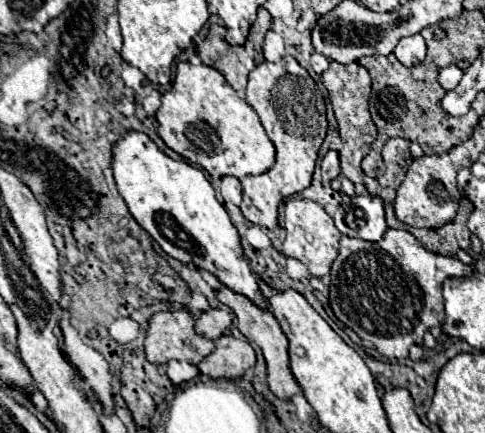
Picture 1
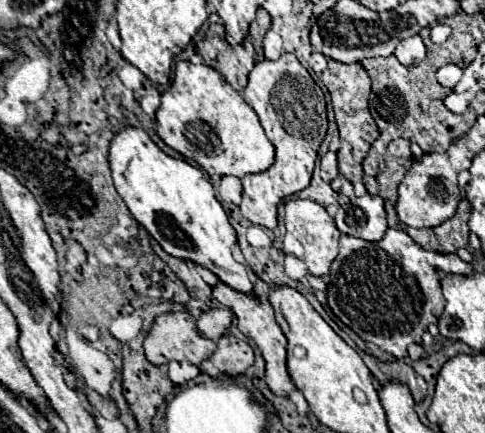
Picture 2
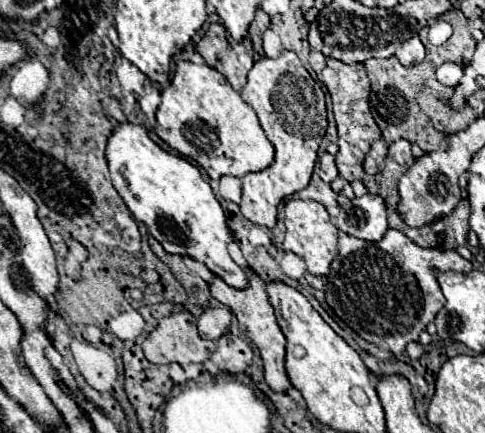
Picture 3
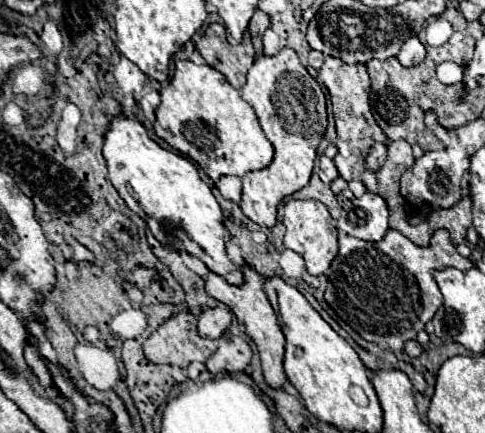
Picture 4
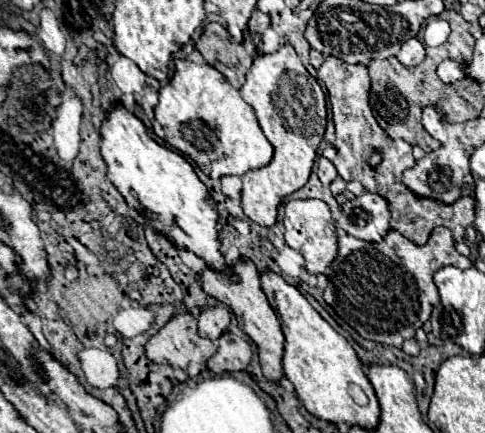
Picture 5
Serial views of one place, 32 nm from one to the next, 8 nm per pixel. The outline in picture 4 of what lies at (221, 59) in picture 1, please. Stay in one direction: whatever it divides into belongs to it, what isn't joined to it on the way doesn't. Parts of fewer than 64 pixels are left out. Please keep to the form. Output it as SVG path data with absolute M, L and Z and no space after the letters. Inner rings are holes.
M210 24L204 36L196 42L196 48L206 64L224 74L234 88L242 88L248 70L254 63L255 51L249 42L251 37L248 35L243 41L245 42L228 44L226 28L222 24Z

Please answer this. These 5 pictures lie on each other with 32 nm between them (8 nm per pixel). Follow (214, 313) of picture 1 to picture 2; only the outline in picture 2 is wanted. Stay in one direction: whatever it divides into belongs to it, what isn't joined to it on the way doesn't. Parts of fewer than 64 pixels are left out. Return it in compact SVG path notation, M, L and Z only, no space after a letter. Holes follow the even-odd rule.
M212 308L212 310L202 312L202 316L196 320L196 328L204 338L218 340L222 334L226 334L226 330L230 328L230 322L232 322L230 310Z

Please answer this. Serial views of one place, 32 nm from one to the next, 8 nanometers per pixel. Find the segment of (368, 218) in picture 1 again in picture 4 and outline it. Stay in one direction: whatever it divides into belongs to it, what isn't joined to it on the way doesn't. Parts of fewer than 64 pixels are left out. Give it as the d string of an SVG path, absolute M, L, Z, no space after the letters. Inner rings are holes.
M366 192L362 198L348 200L342 206L336 228L354 238L378 242L388 232L388 208L378 194Z

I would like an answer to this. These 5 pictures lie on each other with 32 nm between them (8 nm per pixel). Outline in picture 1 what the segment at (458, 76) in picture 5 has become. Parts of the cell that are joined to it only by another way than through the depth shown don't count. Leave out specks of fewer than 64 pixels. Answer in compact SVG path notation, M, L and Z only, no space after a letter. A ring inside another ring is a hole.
M446 66L440 70L440 76L438 76L438 82L444 90L452 90L456 88L456 84L462 80L462 70L456 68L456 66Z

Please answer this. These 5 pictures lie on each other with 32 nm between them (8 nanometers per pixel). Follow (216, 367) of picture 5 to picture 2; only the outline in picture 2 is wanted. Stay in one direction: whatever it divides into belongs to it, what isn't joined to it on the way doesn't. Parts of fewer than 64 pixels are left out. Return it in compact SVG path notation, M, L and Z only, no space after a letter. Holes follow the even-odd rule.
M224 334L216 342L216 350L210 358L200 364L200 370L212 378L222 374L226 376L240 376L254 364L254 350L248 342L238 340L232 334Z

